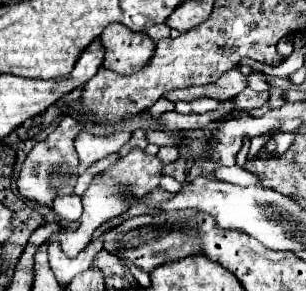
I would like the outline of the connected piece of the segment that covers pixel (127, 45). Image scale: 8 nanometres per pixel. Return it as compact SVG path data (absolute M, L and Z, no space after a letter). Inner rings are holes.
M119 23L105 27L101 43L105 47L103 67L119 75L137 73L155 53L155 43L147 33L131 33L131 29Z

